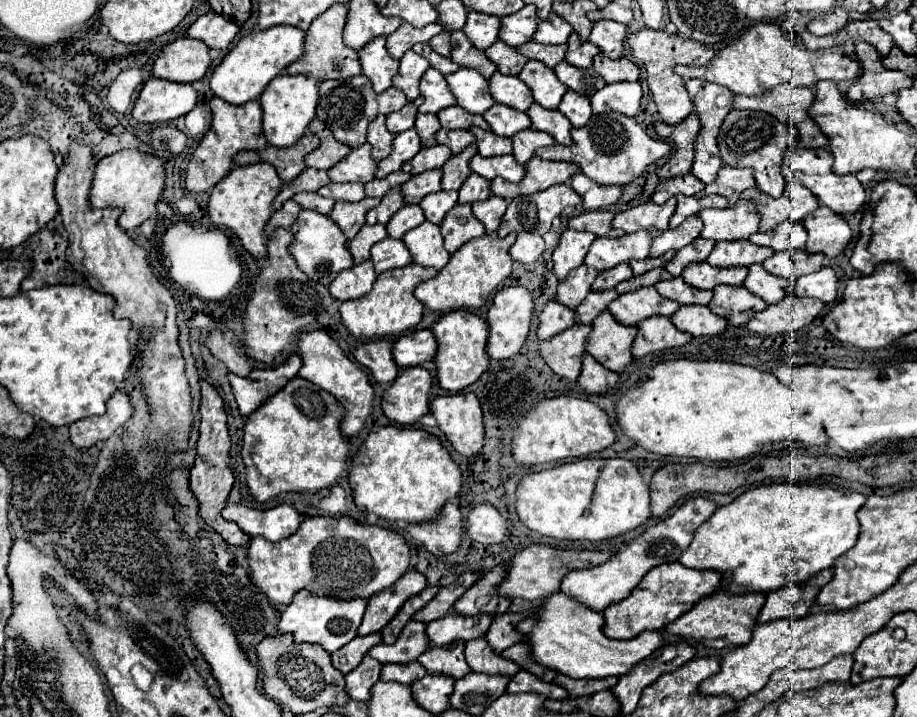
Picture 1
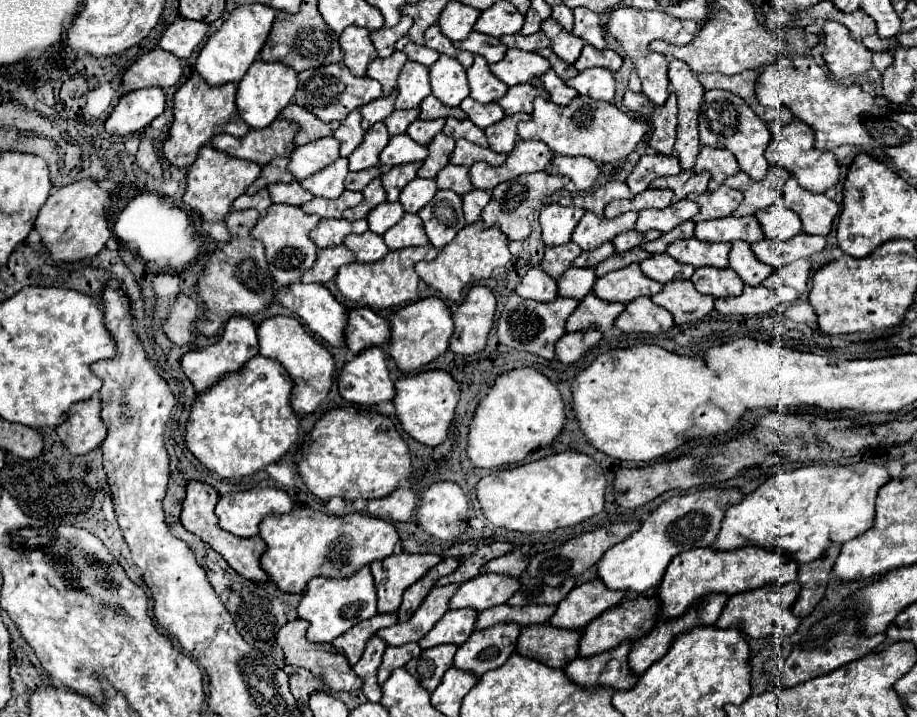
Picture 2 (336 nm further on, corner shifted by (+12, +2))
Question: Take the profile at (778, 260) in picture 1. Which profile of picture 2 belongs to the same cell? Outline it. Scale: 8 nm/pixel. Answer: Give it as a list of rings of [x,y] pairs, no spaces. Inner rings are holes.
[[[798,233],[792,239],[786,241],[772,241],[772,239],[762,239],[760,243],[750,245],[756,259],[770,265],[772,269],[786,267],[788,263],[810,257],[826,247],[826,237],[814,237],[806,233]]]

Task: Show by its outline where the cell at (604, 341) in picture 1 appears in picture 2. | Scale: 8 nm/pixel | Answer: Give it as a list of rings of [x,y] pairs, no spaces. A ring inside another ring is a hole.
[[[588,293],[576,311],[568,317],[566,321],[566,331],[576,333],[576,331],[588,331],[588,329],[598,329],[602,333],[610,331],[614,327],[614,321],[618,315],[624,311],[624,303],[606,303],[598,299],[594,293]]]

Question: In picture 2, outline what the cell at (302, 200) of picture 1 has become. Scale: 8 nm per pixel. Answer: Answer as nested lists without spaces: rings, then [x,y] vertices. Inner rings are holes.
[[[294,181],[294,183],[274,183],[274,185],[268,187],[268,191],[270,191],[270,197],[272,197],[274,203],[288,203],[288,205],[300,207],[300,205],[314,199],[308,191],[304,191],[300,187],[298,181]]]

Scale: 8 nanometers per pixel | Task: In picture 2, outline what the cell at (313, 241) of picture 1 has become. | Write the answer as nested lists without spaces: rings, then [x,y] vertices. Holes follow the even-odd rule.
[[[270,205],[266,217],[262,217],[252,229],[252,235],[260,239],[266,247],[268,267],[278,285],[288,287],[292,283],[298,283],[304,271],[308,271],[312,263],[316,261],[318,247],[310,239],[310,231],[318,225],[318,221],[320,221],[318,215],[308,215],[300,207],[294,207],[294,205]]]

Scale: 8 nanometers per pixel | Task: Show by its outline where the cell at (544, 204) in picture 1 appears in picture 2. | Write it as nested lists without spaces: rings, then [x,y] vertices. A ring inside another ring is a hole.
[[[544,171],[530,173],[530,175],[520,175],[520,177],[512,179],[512,181],[500,183],[492,191],[492,199],[490,199],[490,203],[482,211],[482,221],[488,227],[498,225],[500,231],[508,237],[508,241],[524,241],[530,235],[530,231],[532,231],[528,215],[538,207],[538,203],[544,201],[544,197],[564,189],[568,183],[570,183],[568,177],[554,177],[554,175],[548,175]]]

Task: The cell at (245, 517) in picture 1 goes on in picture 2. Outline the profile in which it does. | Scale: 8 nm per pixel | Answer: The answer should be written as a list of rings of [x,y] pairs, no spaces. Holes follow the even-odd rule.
[[[250,489],[220,497],[216,505],[218,525],[238,537],[252,537],[258,533],[260,521],[270,513],[290,513],[294,501],[282,489]]]

